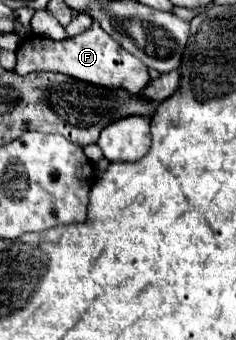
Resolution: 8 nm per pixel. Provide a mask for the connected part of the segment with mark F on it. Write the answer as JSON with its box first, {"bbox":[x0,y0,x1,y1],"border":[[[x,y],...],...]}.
{"bbox":[16,22,150,94],"border":[[[92,22],[92,26],[82,32],[80,36],[66,38],[66,40],[50,40],[44,36],[30,36],[20,44],[16,50],[18,62],[16,62],[16,72],[18,74],[30,74],[30,72],[62,72],[92,84],[100,84],[106,88],[126,88],[132,94],[142,92],[150,84],[150,74],[148,68],[130,52],[126,52],[108,32],[102,30],[100,22]]]}

